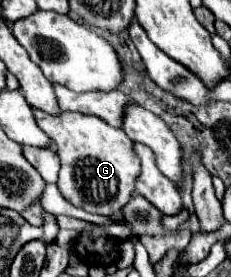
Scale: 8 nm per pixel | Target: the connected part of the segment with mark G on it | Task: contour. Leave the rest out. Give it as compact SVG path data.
M32 109L32 113L38 127L50 135L56 147L56 155L60 159L58 189L64 199L90 213L118 213L134 193L134 179L140 173L140 161L132 155L132 141L126 137L126 133L104 123L96 115L74 111L48 115L40 109Z

